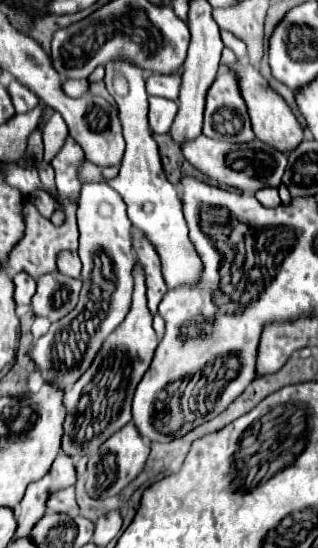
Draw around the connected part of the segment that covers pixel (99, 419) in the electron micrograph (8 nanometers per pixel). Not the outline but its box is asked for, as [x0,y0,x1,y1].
[63,264,159,458]

